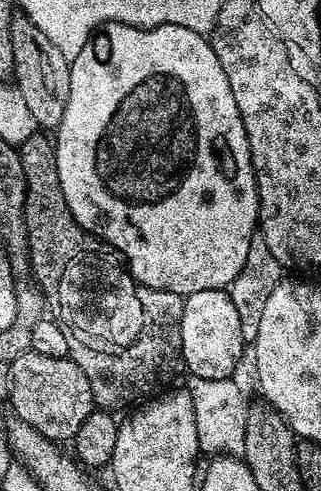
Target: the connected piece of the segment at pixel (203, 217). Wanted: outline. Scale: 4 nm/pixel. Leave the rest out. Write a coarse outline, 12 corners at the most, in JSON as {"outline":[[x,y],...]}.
{"outline":[[103,23],[56,169],[139,283],[229,288],[259,230],[209,38]]}

